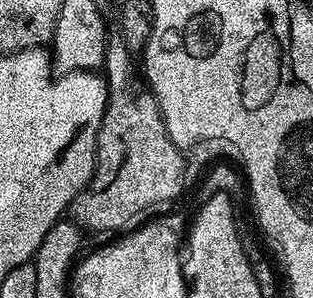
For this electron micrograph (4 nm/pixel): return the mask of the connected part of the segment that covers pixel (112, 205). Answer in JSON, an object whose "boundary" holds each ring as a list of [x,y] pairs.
{"boundary":[[[119,37],[108,38],[101,68],[107,80],[107,108],[99,126],[99,136],[95,139],[95,171],[91,175],[89,190],[80,193],[69,208],[70,218],[87,233],[90,231],[126,232],[140,221],[146,220],[150,216],[147,214],[154,207],[173,202],[183,191],[184,152],[180,151],[177,145],[173,145],[165,129],[165,121],[161,117],[159,103],[155,100],[155,96],[150,90],[141,86],[140,78],[138,81],[135,77],[137,67],[136,64],[134,67],[133,59],[133,52]]]}

